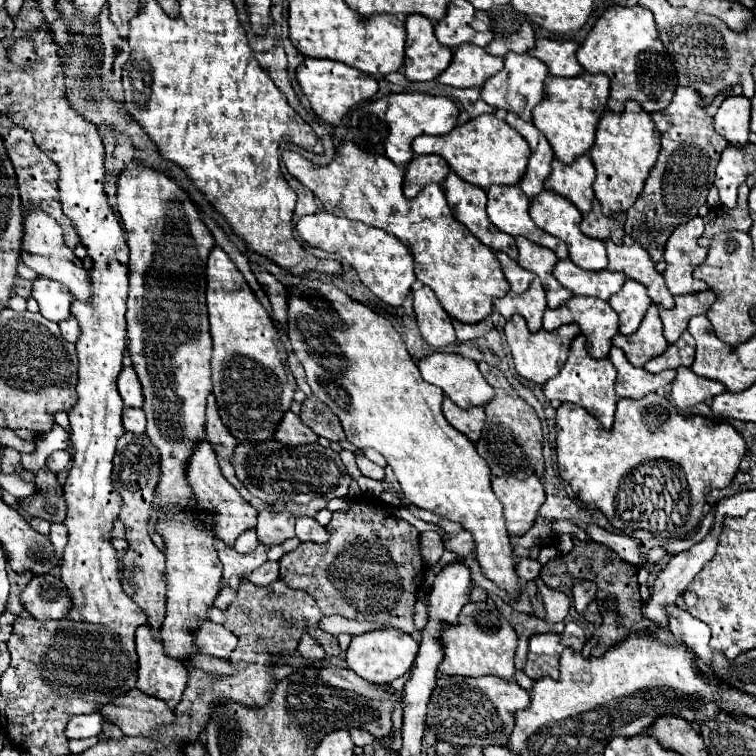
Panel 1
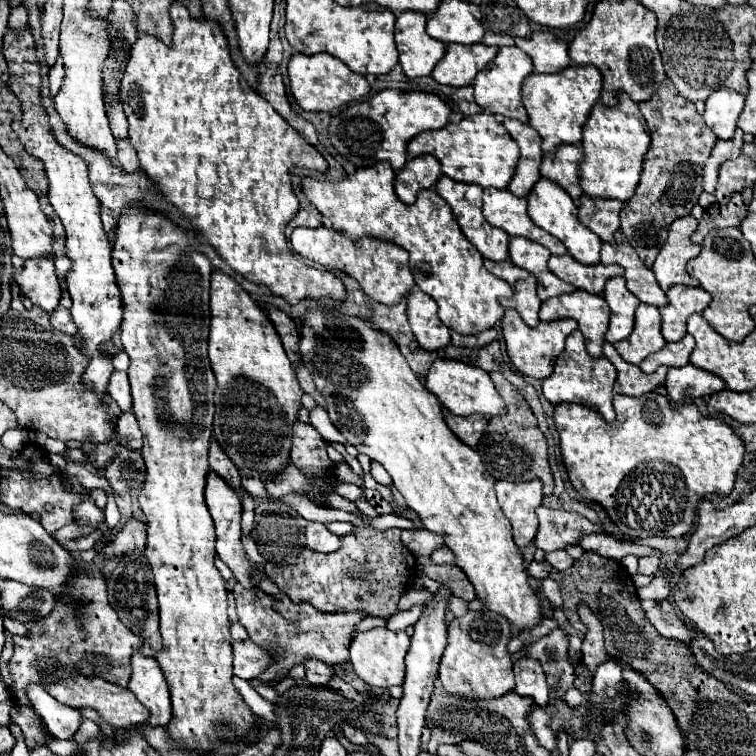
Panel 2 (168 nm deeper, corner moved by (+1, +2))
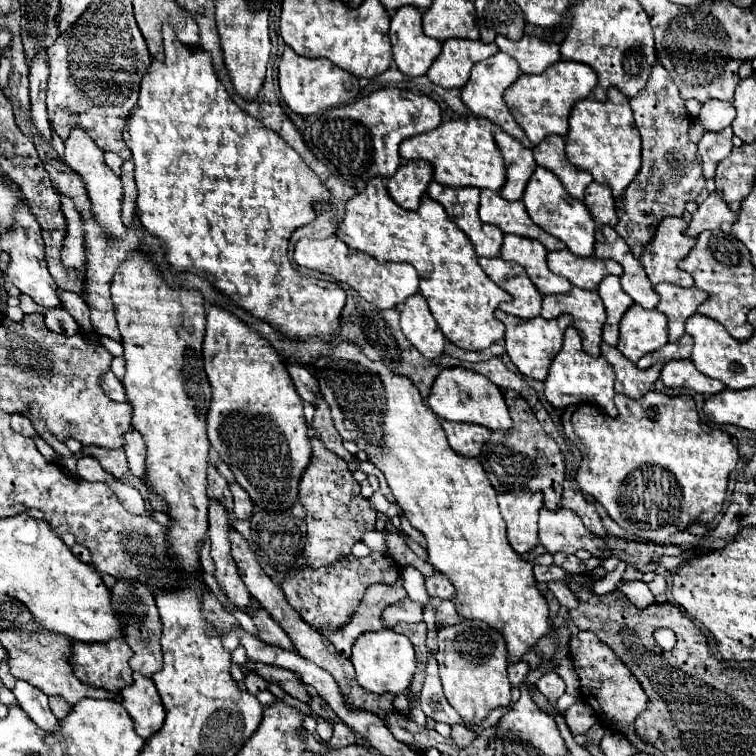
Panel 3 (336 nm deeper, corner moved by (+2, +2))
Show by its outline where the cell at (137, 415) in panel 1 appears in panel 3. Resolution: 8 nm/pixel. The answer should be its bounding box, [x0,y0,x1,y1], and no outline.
[125,431,145,477]

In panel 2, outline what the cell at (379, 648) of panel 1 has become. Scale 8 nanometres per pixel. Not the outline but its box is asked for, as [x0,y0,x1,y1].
[350,627,410,687]

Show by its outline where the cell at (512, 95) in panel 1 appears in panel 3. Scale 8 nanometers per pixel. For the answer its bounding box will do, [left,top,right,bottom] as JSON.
[461,51,533,149]

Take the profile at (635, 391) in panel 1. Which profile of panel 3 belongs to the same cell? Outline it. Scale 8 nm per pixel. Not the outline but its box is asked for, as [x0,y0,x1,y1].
[601,343,661,399]

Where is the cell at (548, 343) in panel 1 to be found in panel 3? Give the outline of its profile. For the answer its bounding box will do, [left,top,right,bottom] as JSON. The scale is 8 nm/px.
[493,311,571,381]

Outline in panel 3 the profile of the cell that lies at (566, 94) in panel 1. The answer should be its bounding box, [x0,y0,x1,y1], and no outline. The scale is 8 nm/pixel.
[503,59,597,145]

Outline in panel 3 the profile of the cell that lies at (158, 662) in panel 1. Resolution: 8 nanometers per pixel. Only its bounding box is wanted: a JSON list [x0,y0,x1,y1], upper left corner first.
[121,673,165,739]

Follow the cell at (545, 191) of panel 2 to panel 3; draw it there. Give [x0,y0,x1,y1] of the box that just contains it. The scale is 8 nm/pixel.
[523,165,595,257]

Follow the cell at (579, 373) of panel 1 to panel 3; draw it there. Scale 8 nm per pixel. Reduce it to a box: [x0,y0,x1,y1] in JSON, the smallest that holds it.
[545,327,617,417]

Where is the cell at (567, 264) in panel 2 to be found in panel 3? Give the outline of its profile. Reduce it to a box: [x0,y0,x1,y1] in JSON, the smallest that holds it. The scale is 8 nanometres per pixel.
[547,249,621,289]

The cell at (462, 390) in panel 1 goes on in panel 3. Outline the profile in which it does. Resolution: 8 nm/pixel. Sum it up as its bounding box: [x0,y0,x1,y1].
[427,367,513,431]

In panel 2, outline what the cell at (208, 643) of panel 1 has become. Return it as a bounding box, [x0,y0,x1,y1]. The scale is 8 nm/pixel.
[232,639,270,679]

